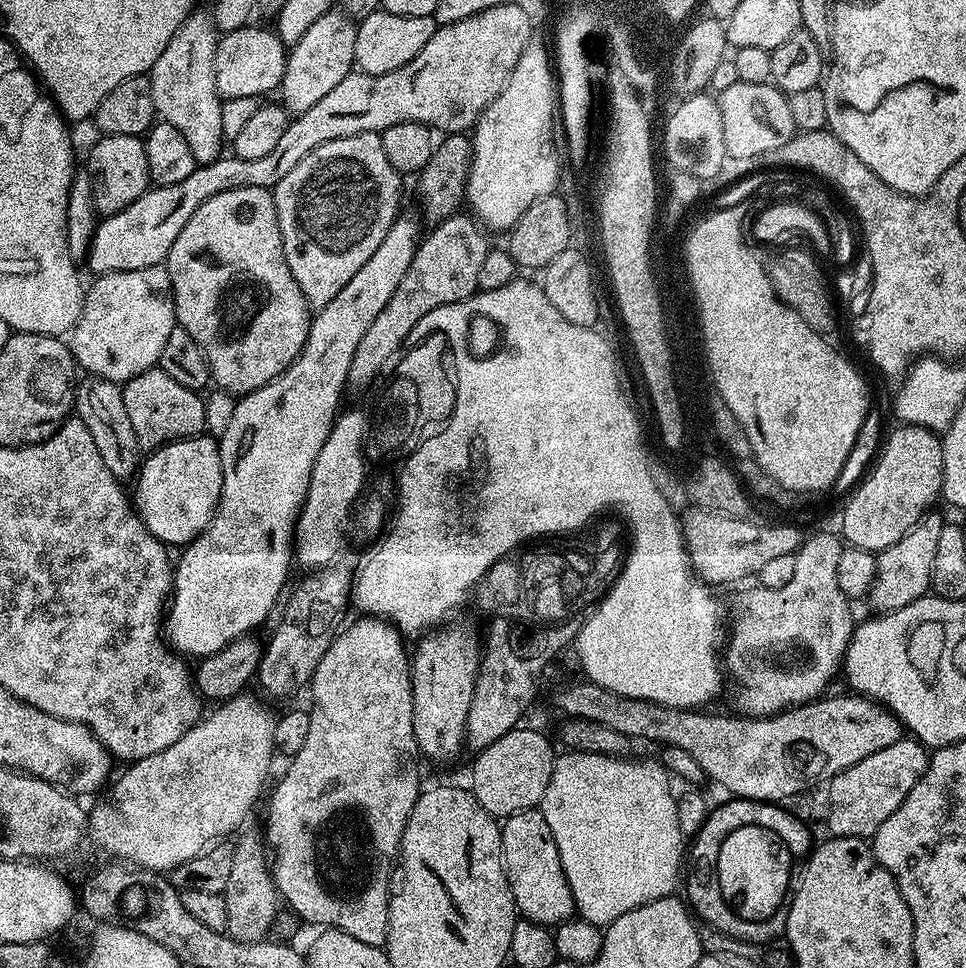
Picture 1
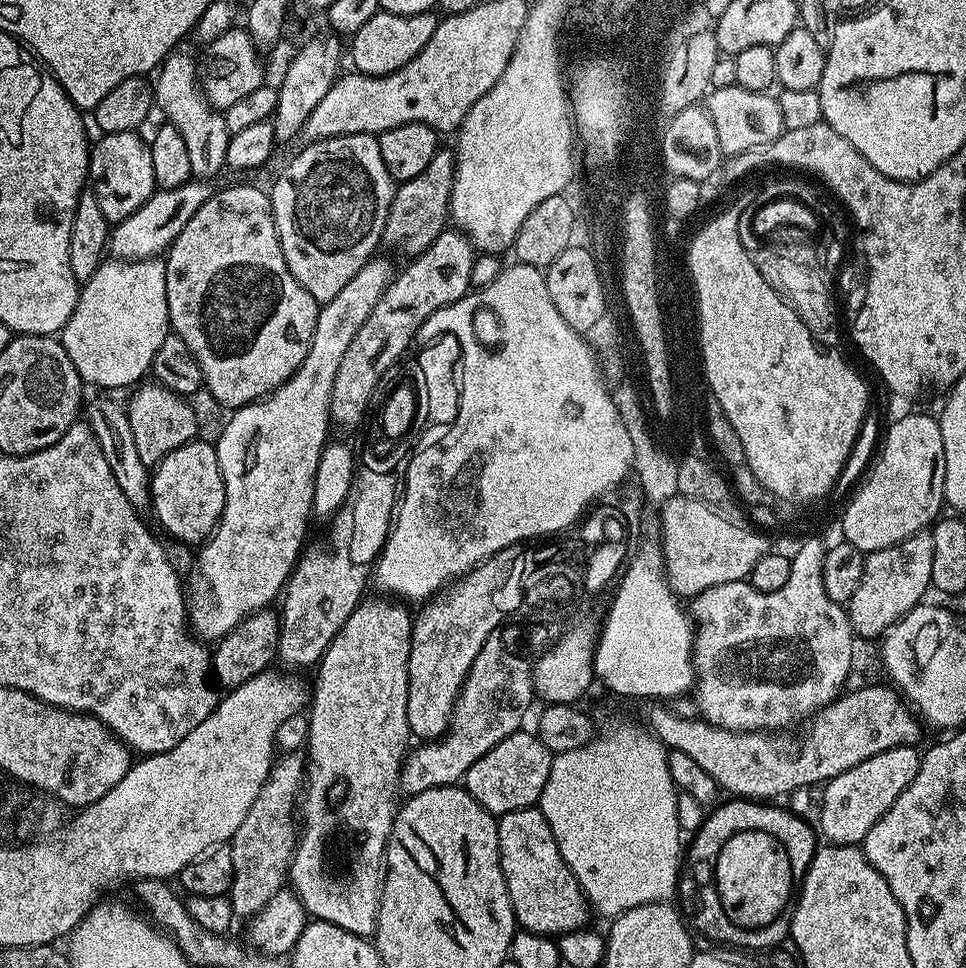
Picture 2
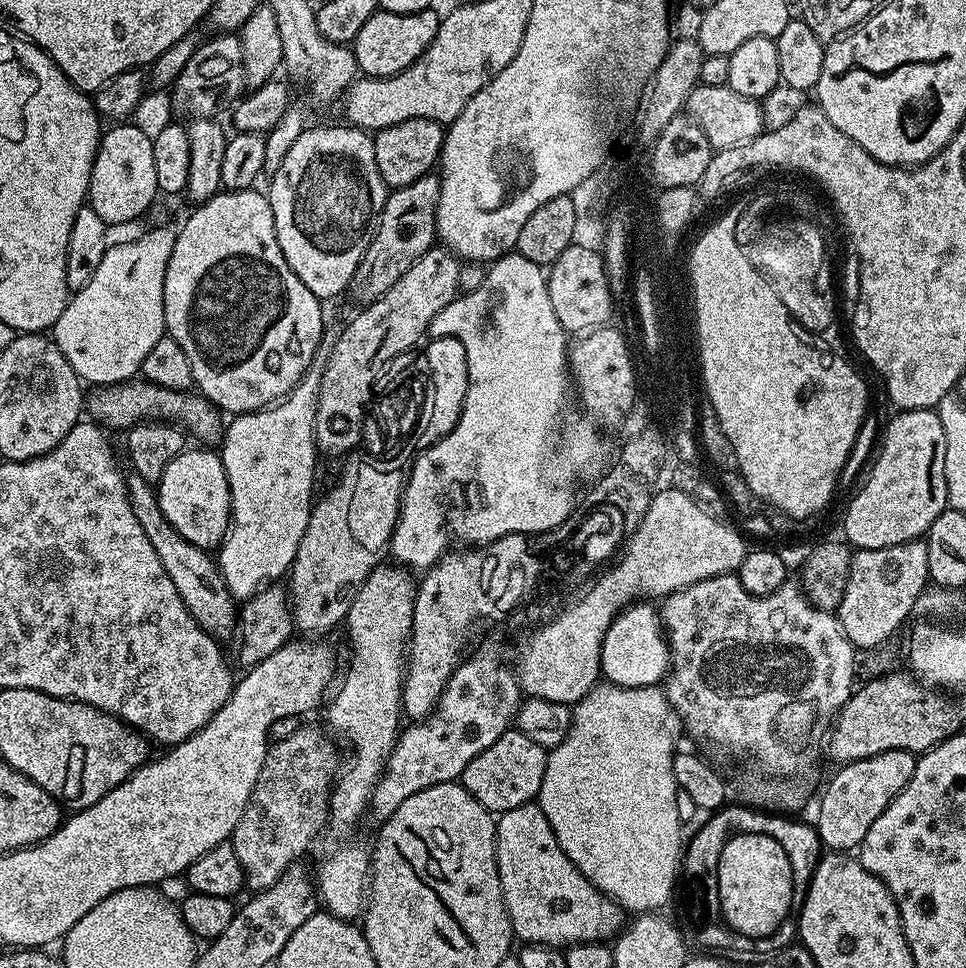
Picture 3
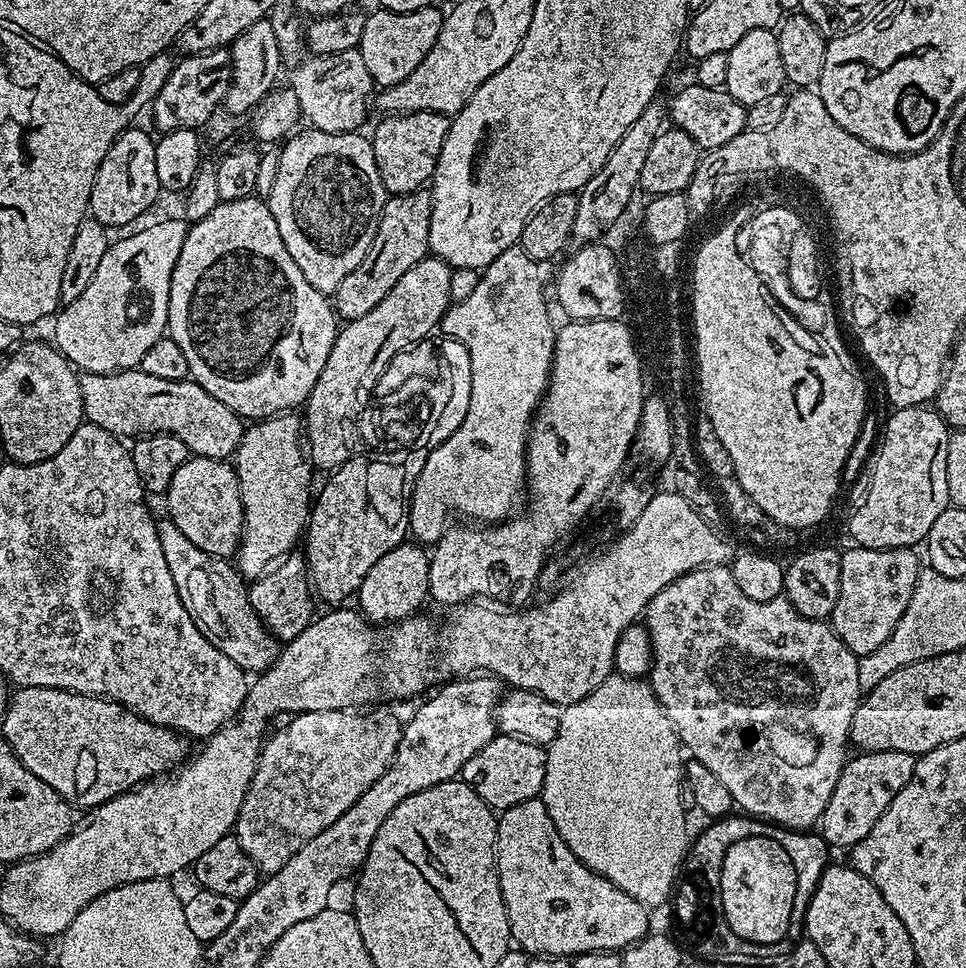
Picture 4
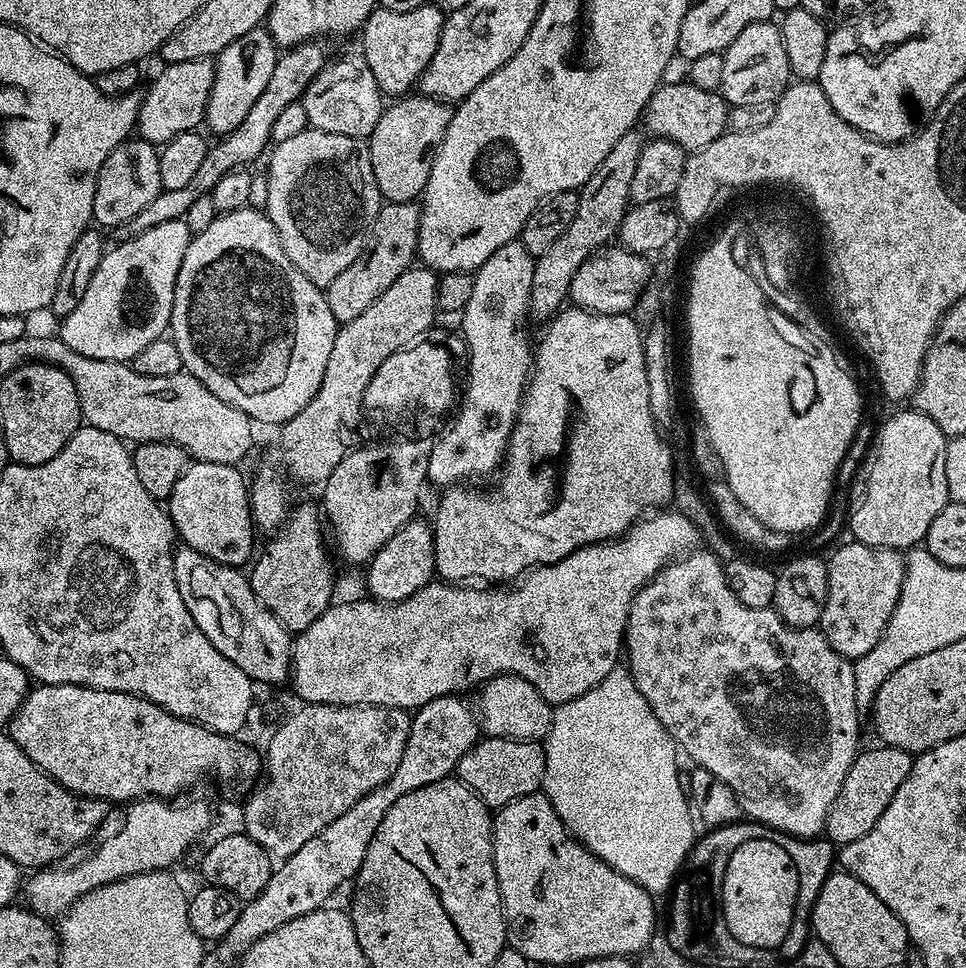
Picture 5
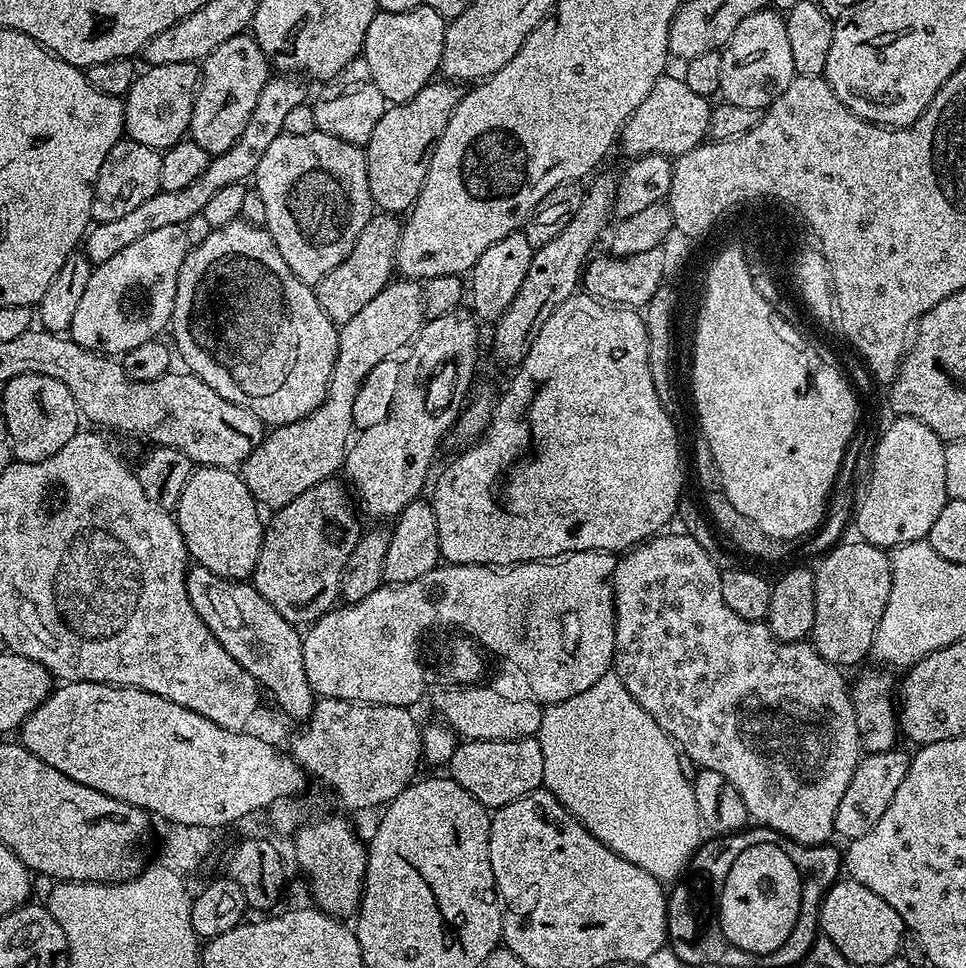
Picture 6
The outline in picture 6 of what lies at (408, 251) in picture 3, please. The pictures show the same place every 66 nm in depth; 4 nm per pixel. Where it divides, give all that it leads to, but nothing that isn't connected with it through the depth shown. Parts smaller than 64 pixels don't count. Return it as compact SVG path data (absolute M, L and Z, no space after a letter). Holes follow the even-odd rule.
M381 212L373 213L372 218L362 228L361 234L358 234L354 250L315 285L314 291L319 300L319 305L322 306L323 312L331 318L333 324L339 326L354 318L354 315L358 314L362 307L366 306L366 303L370 302L371 298L380 293L391 281L395 271L395 257L401 227L401 223L395 215Z

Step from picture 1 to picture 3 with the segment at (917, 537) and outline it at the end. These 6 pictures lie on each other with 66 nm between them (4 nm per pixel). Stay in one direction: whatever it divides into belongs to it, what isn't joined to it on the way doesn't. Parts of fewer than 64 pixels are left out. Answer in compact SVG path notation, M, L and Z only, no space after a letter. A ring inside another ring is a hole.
M923 539L907 540L885 548L862 548L852 553L850 574L846 582L846 590L842 594L842 602L838 609L840 628L844 637L850 641L853 648L876 650L884 644L904 624L908 615L913 615L918 598L929 587L928 559L926 558L927 543Z

